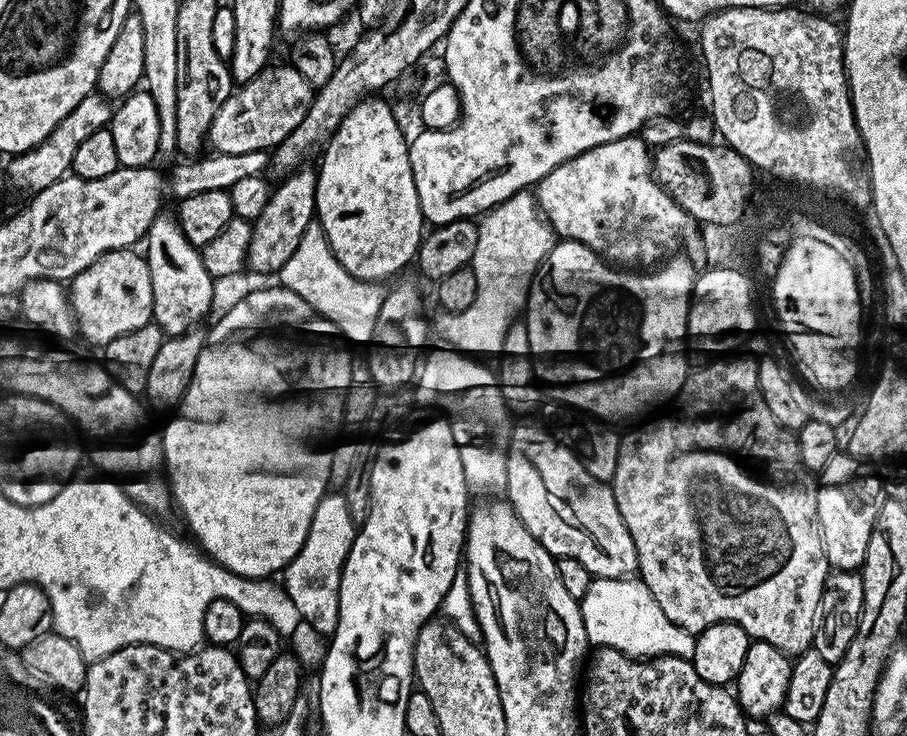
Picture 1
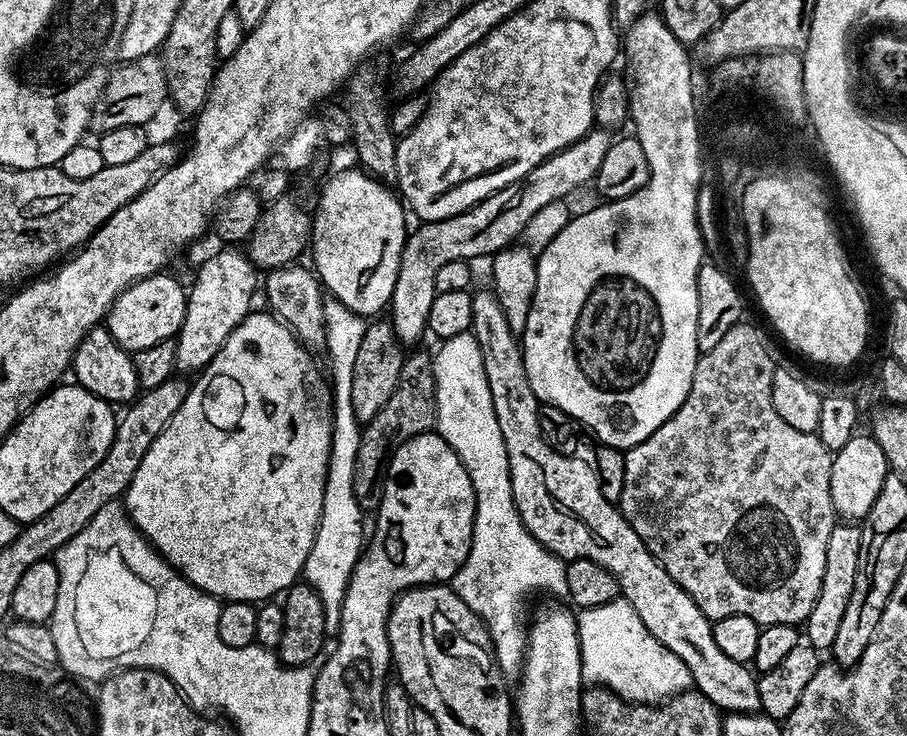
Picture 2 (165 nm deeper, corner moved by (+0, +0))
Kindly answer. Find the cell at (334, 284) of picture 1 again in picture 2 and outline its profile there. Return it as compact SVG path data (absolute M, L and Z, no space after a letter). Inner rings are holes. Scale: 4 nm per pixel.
M331 298L324 301L324 329L328 352L330 376L330 399L332 401L332 449L328 455L328 473L324 483L324 505L316 527L316 537L310 546L310 554L304 563L303 583L310 585L314 594L322 600L324 611L324 635L336 638L340 635L342 602L346 598L346 586L352 577L354 566L360 560L360 553L366 547L366 514L354 498L354 462L358 458L361 420L354 415L350 406L350 378L354 378L354 357L366 327L365 317L357 316L342 302Z

